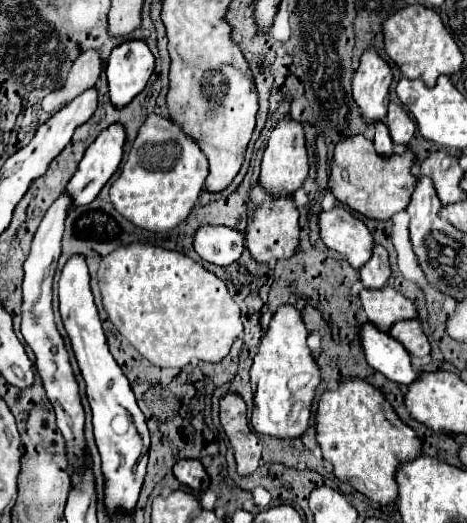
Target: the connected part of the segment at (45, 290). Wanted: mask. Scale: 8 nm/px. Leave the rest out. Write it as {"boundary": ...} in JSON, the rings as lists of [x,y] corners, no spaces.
{"boundary":[[[61,194],[51,208],[45,212],[35,238],[31,242],[31,252],[29,258],[25,260],[25,280],[23,280],[23,322],[21,322],[21,334],[25,338],[25,342],[31,346],[33,354],[35,354],[35,366],[39,376],[43,378],[43,386],[47,392],[47,398],[51,400],[53,408],[55,408],[55,416],[57,416],[57,428],[61,430],[65,442],[67,442],[67,454],[69,454],[69,468],[73,468],[79,458],[81,452],[85,450],[85,436],[83,436],[83,406],[79,400],[79,390],[77,390],[77,382],[69,364],[69,356],[67,350],[63,346],[63,338],[55,328],[55,320],[53,320],[53,310],[51,310],[51,286],[53,286],[53,276],[55,276],[55,264],[57,258],[61,254],[61,236],[63,236],[63,222],[65,216],[71,208],[71,198],[67,198],[67,194]]]}

